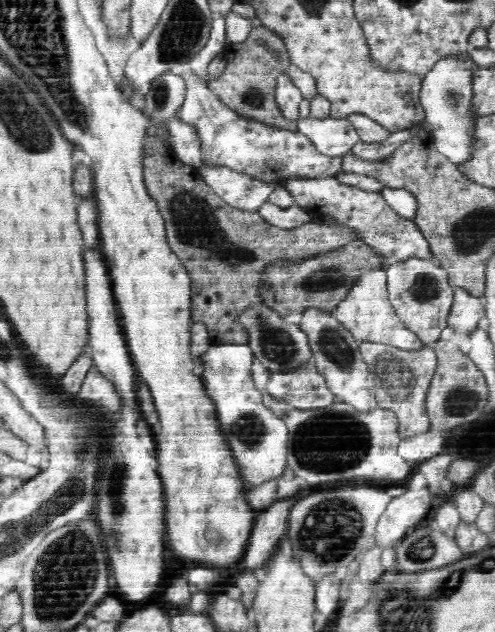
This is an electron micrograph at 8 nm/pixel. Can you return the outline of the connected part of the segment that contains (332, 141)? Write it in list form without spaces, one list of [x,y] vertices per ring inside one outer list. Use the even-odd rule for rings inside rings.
[[[309,117],[298,121],[298,131],[306,134],[327,156],[340,157],[360,141],[360,133],[347,118],[317,120]]]

